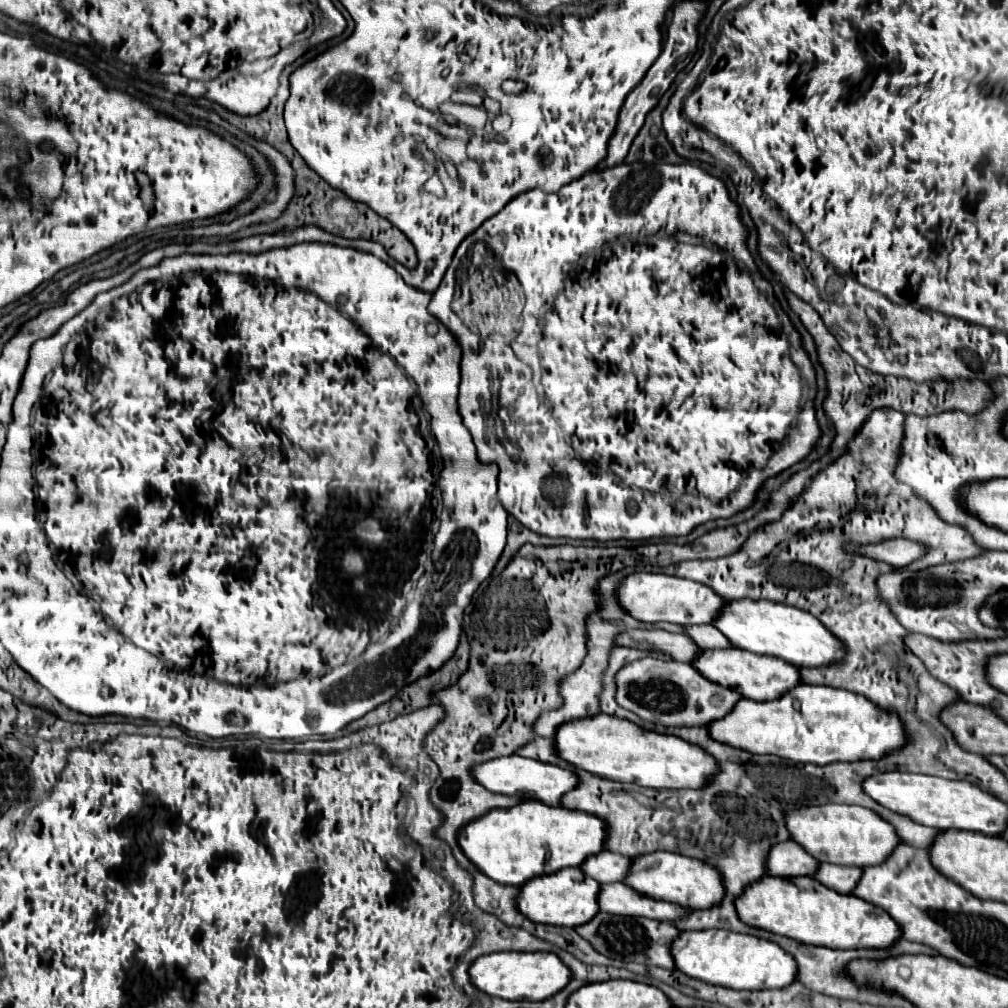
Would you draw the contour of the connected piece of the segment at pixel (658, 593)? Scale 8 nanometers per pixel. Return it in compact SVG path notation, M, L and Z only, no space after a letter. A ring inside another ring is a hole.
M637 572L627 576L619 586L619 600L623 608L641 622L673 622L681 626L711 624L719 616L719 610L723 610L723 602L727 602L705 584L655 572Z

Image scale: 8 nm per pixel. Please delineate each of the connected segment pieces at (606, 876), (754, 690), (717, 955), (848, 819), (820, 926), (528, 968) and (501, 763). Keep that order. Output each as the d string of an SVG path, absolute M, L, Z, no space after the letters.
M603 850L599 856L587 858L587 862L583 862L581 870L585 870L585 874L589 874L591 878L595 878L601 884L611 884L611 882L625 880L631 862L633 860L627 856Z
M731 648L731 650L701 650L697 660L693 660L693 666L711 682L717 682L721 686L727 686L731 690L737 690L745 698L751 700L775 700L781 698L783 692L787 692L791 686L799 686L799 668L791 666L789 662L783 662L781 658L773 656L761 656L751 654L747 650Z
M699 930L681 932L671 946L671 954L677 970L703 980L707 984L719 984L735 990L767 990L789 986L797 978L797 964L791 964L791 954L771 940L735 934L729 930Z
M847 804L801 806L793 812L787 812L785 824L795 842L799 842L819 862L829 864L859 866L859 868L877 866L885 862L901 842L899 834L887 820L883 820L879 814L863 806L847 806Z
M765 876L755 884L747 886L747 892L735 900L735 908L745 924L793 938L803 944L827 946L833 950L851 948L881 950L901 940L901 926L893 922L885 910L857 896L839 894L809 876L807 878Z
M493 952L473 962L471 982L485 994L503 1000L545 1000L563 990L571 980L571 970L555 952Z
M519 754L507 756L507 758L495 758L491 762L483 762L473 768L473 776L479 784L483 784L491 792L511 794L511 796L519 796L523 800L539 800L547 806L559 806L561 796L579 784L579 778L575 772L547 764L547 762L523 758Z

